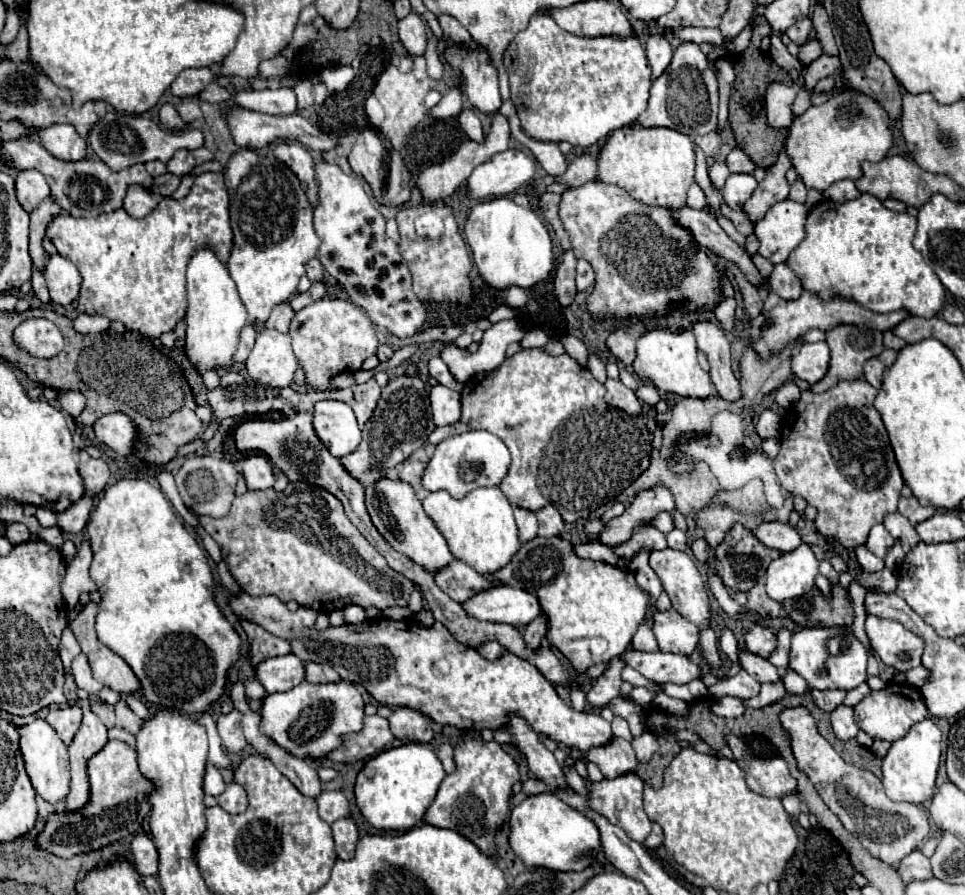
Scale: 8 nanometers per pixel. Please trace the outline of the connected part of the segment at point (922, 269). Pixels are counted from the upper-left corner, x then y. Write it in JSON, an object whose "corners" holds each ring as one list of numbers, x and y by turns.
{"corners":[[861,194,857,200,835,204,831,200,823,200,817,204,807,218,805,224,807,236,805,240,789,254,787,266,797,274,803,288,811,294,817,294,823,302,829,302,835,296,853,300,867,310,873,312,893,312,893,310,909,310,911,316,933,318,943,310,947,292,937,274,927,266,923,256,913,248,911,240,917,230,917,218,911,214,901,214,885,208,873,194]]}

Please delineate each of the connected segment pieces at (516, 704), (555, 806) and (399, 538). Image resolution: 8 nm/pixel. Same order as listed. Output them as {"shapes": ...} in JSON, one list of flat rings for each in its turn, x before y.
{"shapes":[[[241,594,231,600,231,608,239,618,247,618,263,626,273,636,281,636,291,642,293,654,299,656,305,662,319,662,319,664,331,664,343,680,359,682,367,688,367,692,385,706,399,708,407,706,413,710,419,710,433,718,439,724,449,724,461,730,499,730,507,724,511,716,521,716,525,722,537,732,543,734,567,748,579,748,581,752,587,752,591,746,607,744,613,738,611,724,603,720,599,714,593,712,577,712,569,704,565,704,559,694,555,692,553,684,529,662,523,658,517,658,515,654,505,654,501,660,491,662,485,660,477,650,469,646,461,646,449,630,441,622,435,622,433,626,417,626,413,622,395,622,385,618,375,618,371,622,363,624,343,624,339,628,327,628,319,634,319,630,313,628,313,622,317,620,317,612,309,608,299,608,297,612,289,612,287,606,277,596,261,596,251,598,249,594]],[[545,792,527,796,521,804,511,810,509,816,509,846,523,860,525,866,549,868,549,870,585,870,589,868,599,850,601,838,597,826,581,812,569,808,557,796]],[[381,478,365,488,365,504,371,516,371,522,379,530,379,534,397,550,409,556,413,562,421,564,427,572,437,572,439,568,447,566,453,560,449,546,443,534,437,530,435,522,425,514,421,500,417,498,411,484,403,480,389,480]]]}

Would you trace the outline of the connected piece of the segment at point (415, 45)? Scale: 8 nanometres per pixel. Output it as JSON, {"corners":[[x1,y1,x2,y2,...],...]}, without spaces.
{"corners":[[411,12,399,20,397,28,399,28,399,38,401,38,405,50,411,56,421,56,425,52,425,46,427,46,427,24,425,24,425,20,419,14]]}

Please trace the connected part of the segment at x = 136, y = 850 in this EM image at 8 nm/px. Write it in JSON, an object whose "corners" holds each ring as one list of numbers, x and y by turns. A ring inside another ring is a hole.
{"corners":[[139,832,135,834,133,842,131,842,131,854,133,854,133,862,135,868,141,876,155,876,157,874,157,848,153,844,153,840,149,838,149,834]]}

